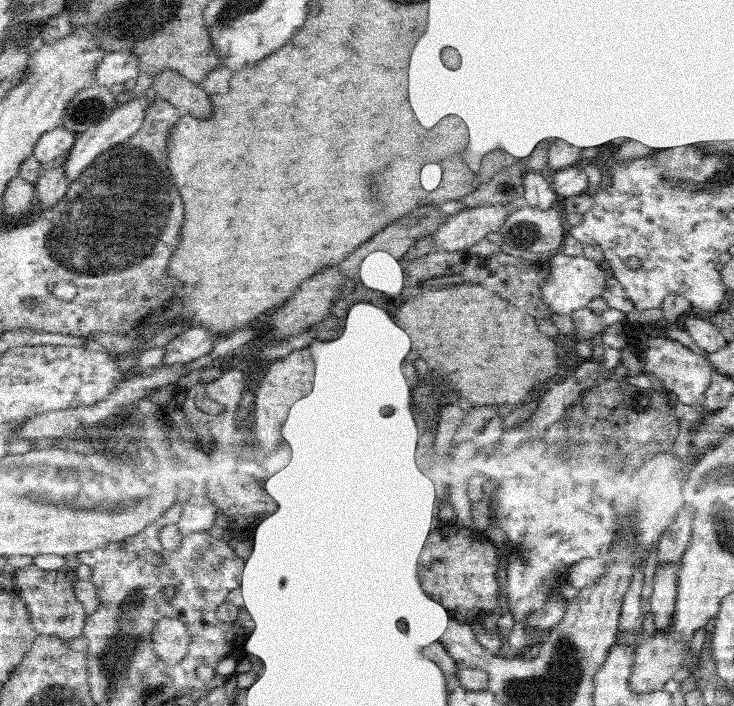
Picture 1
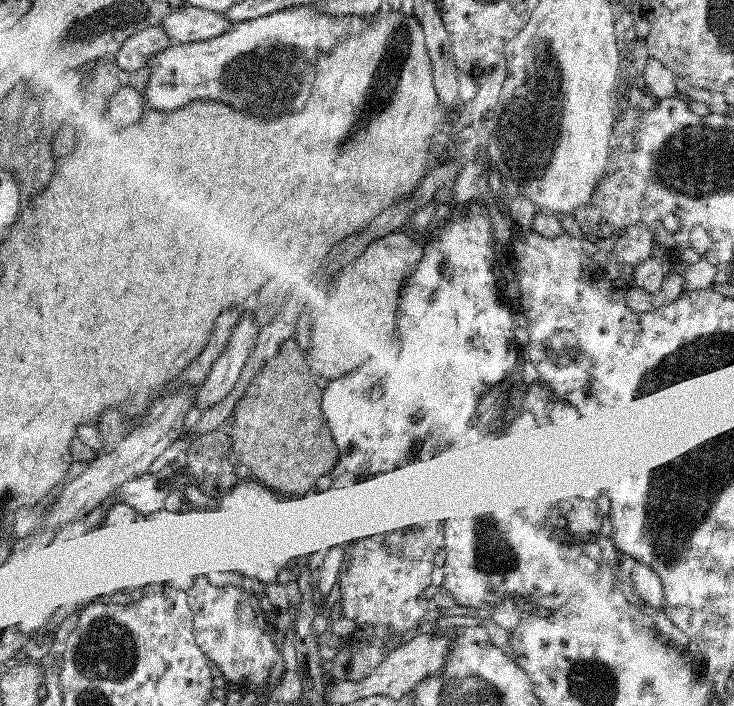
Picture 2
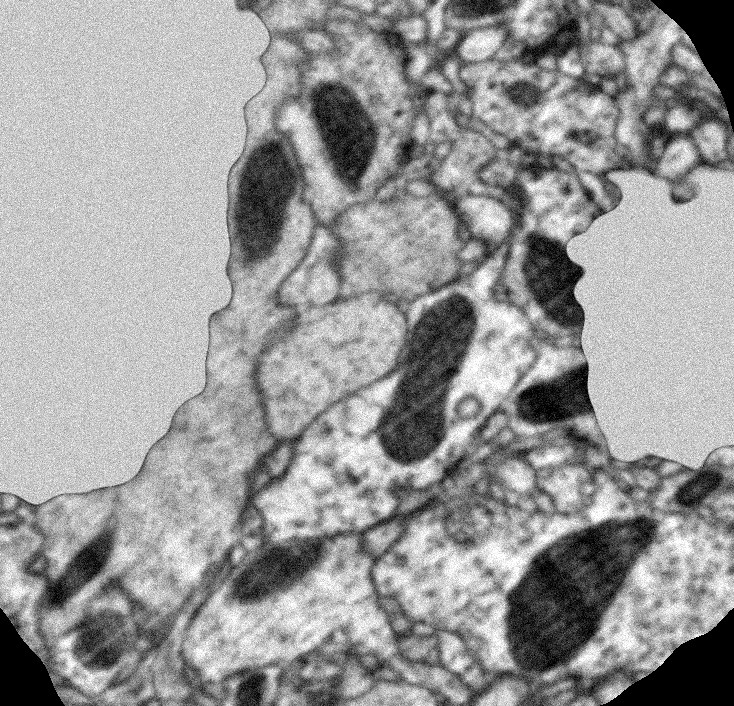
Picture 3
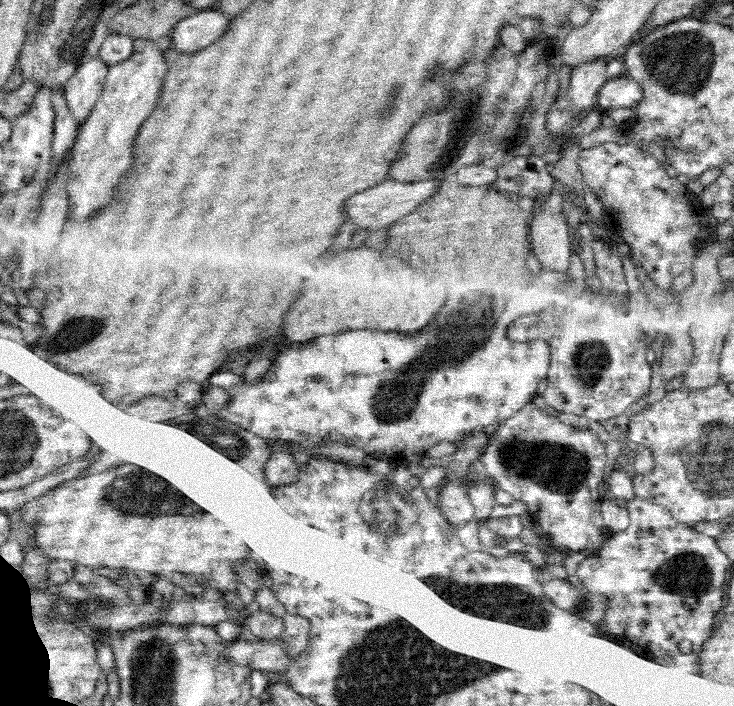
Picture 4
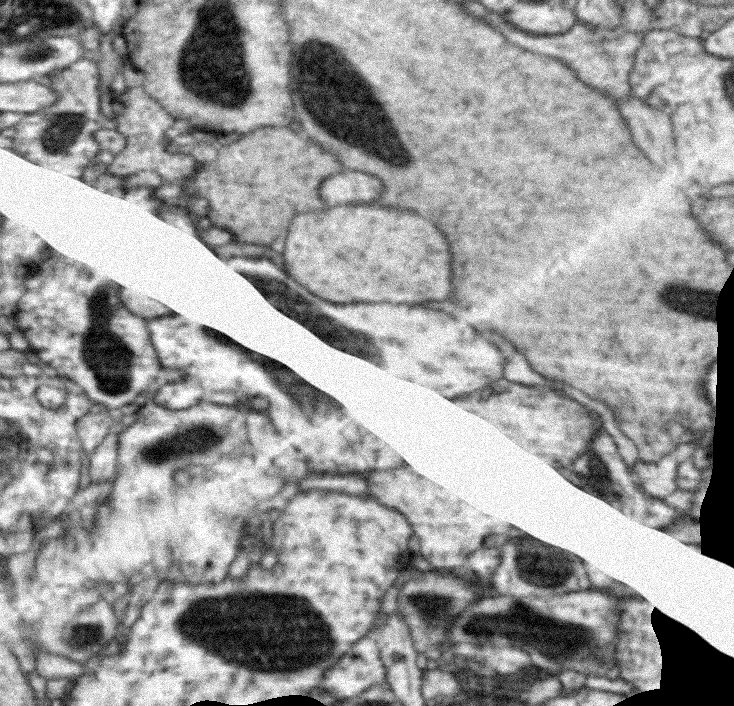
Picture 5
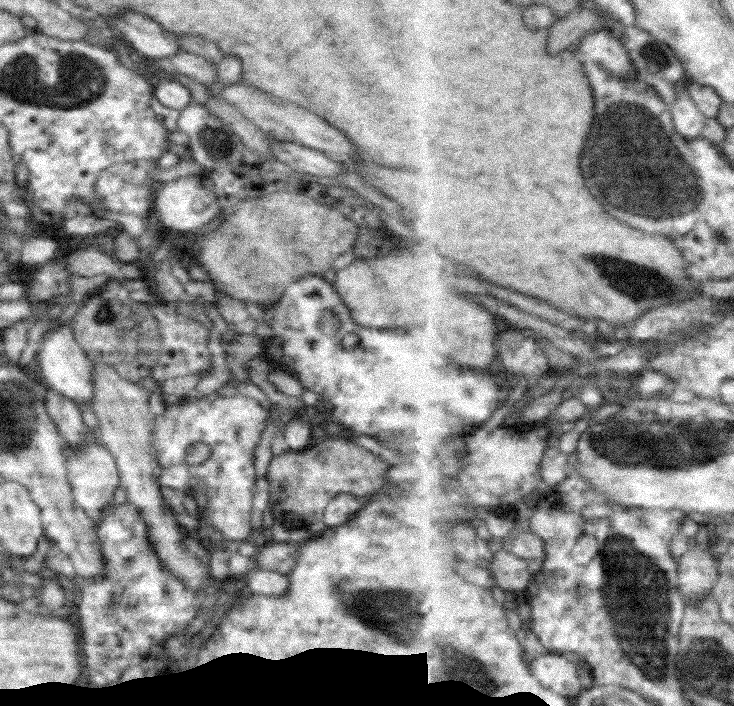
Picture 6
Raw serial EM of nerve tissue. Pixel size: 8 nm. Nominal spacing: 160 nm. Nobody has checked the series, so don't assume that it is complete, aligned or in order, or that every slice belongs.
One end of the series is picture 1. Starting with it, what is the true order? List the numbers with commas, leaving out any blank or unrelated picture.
1, 6, 2, 4, 3, 5

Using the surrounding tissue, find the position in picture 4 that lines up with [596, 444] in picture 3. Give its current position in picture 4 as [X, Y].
[538, 517]

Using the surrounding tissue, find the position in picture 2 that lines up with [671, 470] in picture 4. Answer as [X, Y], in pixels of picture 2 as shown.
[478, 655]

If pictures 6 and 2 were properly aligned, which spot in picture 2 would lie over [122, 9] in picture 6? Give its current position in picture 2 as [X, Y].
[28, 542]

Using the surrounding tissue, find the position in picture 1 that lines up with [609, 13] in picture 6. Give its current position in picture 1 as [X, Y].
[144, 65]

